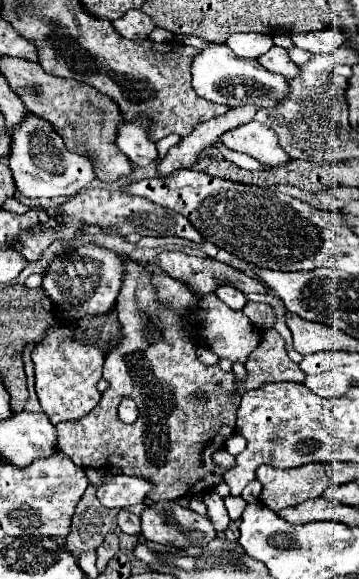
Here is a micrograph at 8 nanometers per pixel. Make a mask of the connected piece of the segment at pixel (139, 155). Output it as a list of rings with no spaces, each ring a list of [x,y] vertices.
[[[146,116],[136,118],[134,122],[122,122],[116,138],[116,146],[130,156],[134,166],[148,166],[158,160],[156,144],[148,140],[150,120]]]

